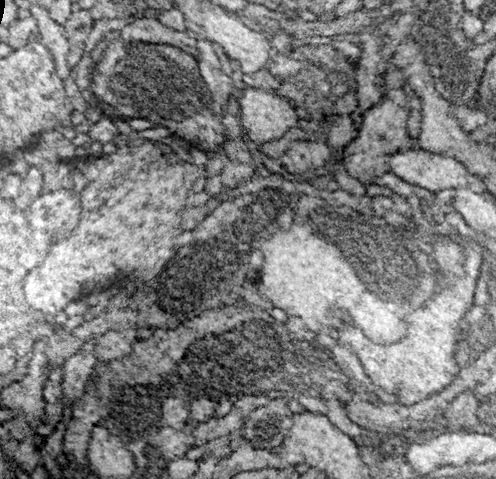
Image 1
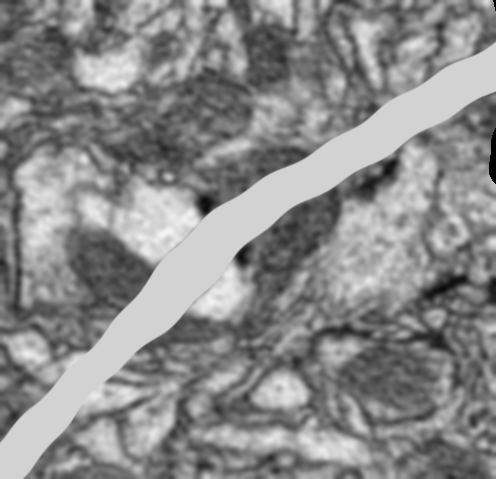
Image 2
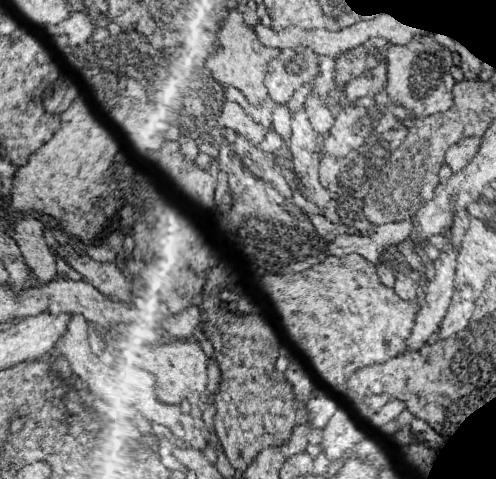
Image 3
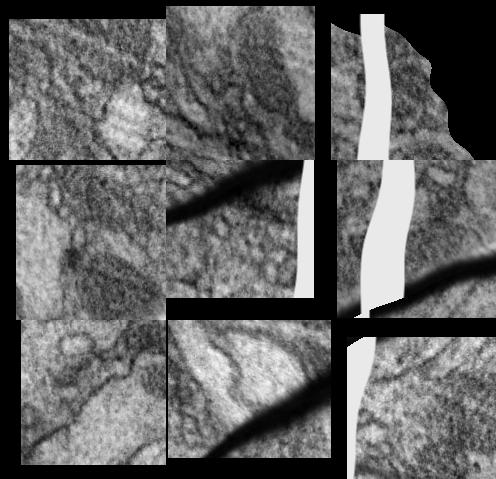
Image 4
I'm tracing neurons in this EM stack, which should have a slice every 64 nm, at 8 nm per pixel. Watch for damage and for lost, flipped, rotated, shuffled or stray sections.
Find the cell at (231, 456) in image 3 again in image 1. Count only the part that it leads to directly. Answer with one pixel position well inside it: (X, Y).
(161, 84)

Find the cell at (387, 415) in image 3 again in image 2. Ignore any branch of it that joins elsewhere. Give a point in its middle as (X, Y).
(493, 246)

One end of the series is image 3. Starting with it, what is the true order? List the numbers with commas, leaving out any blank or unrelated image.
3, 4, 2, 1

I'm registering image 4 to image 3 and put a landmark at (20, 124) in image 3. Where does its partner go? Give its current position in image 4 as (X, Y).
(46, 398)

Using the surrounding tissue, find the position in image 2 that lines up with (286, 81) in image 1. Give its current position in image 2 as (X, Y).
(268, 425)

